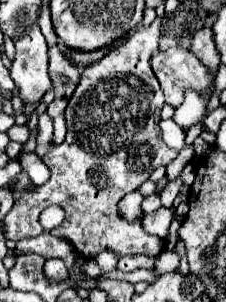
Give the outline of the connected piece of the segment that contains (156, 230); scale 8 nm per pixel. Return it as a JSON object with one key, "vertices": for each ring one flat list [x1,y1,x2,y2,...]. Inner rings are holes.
{"vertices":[[159,208,157,212,147,214,147,216,143,218,143,228,145,228,149,234,159,234,159,236,165,238,165,234,167,234,167,232,165,232,165,224,169,222,169,218,173,218,171,210]]}

